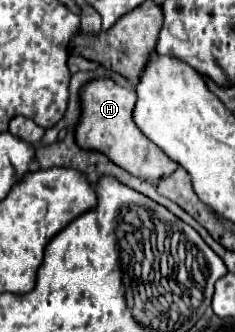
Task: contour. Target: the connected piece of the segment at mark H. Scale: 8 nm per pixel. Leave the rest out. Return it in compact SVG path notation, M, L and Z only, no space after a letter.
M104 77L88 83L80 95L82 95L82 117L80 127L76 127L76 143L106 153L112 161L116 161L116 165L128 169L128 173L152 183L158 183L160 179L168 177L174 169L178 169L176 161L168 159L162 149L156 149L156 145L152 145L152 141L148 141L148 137L144 137L144 133L136 127L132 119L132 111L136 105L134 89L122 87L112 79Z

